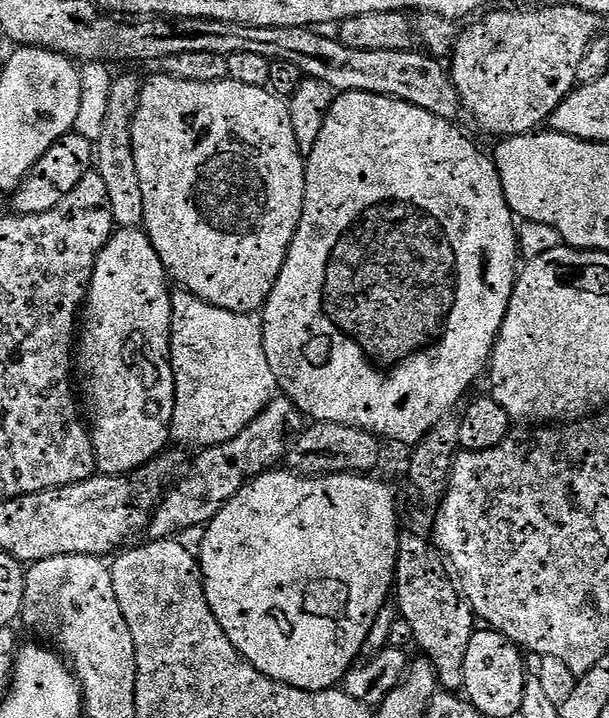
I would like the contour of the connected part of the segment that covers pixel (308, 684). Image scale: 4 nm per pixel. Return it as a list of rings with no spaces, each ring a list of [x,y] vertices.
[[[284,470],[263,472],[256,479],[250,480],[248,485],[207,524],[198,557],[200,573],[204,575],[204,593],[214,618],[218,618],[226,638],[230,638],[230,642],[249,664],[279,684],[289,684],[307,692],[321,692],[327,688],[337,687],[343,681],[344,675],[354,667],[354,661],[357,659],[355,656],[359,657],[363,653],[370,626],[374,626],[374,618],[378,618],[378,614],[393,595],[402,525],[396,521],[396,500],[392,497],[391,490],[382,481],[371,480],[371,475],[338,472],[330,476],[310,476],[297,474],[292,470],[280,471]]]

